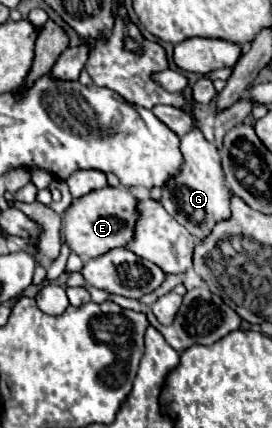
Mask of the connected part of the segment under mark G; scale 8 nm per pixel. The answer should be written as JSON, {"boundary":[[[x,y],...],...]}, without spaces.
{"boundary":[[[195,128],[193,132],[181,138],[181,152],[183,152],[185,164],[181,172],[161,188],[163,192],[161,204],[193,236],[197,236],[199,240],[205,240],[217,222],[231,218],[229,202],[233,194],[231,194],[231,188],[225,184],[219,150],[215,148],[215,144],[205,140],[199,128]]]}

